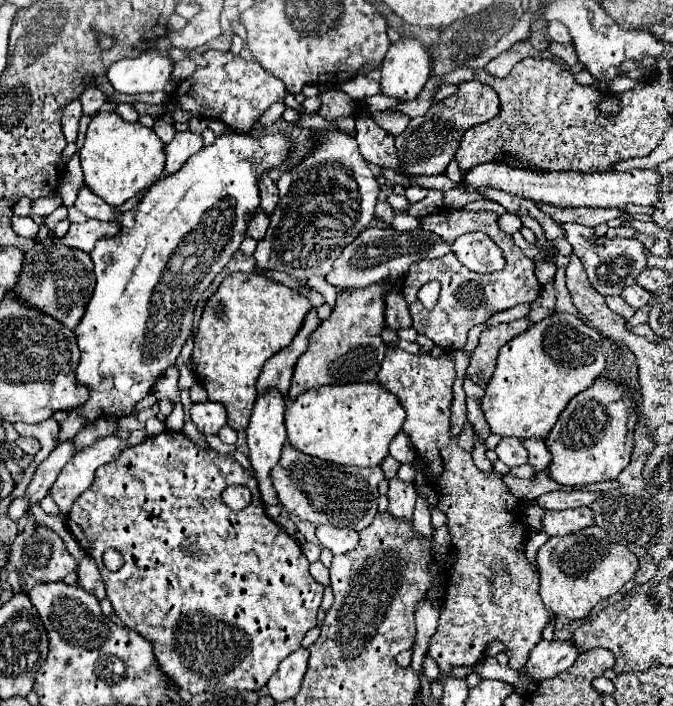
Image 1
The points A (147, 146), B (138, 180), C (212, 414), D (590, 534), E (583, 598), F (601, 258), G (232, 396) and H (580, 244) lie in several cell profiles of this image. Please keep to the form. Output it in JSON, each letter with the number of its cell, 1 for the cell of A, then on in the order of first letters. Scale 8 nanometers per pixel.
{"A":1,"B":1,"C":2,"D":3,"E":3,"F":4,"G":5,"H":4}

